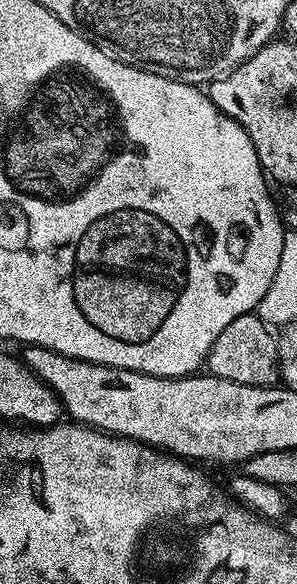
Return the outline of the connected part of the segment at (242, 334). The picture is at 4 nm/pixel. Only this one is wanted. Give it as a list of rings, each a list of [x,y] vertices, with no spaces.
[[[256,312],[244,313],[239,315],[239,319],[231,319],[231,323],[223,327],[219,339],[215,339],[211,347],[207,369],[212,376],[231,379],[231,383],[243,383],[251,387],[276,386],[279,381],[279,366],[274,330],[266,325]]]

